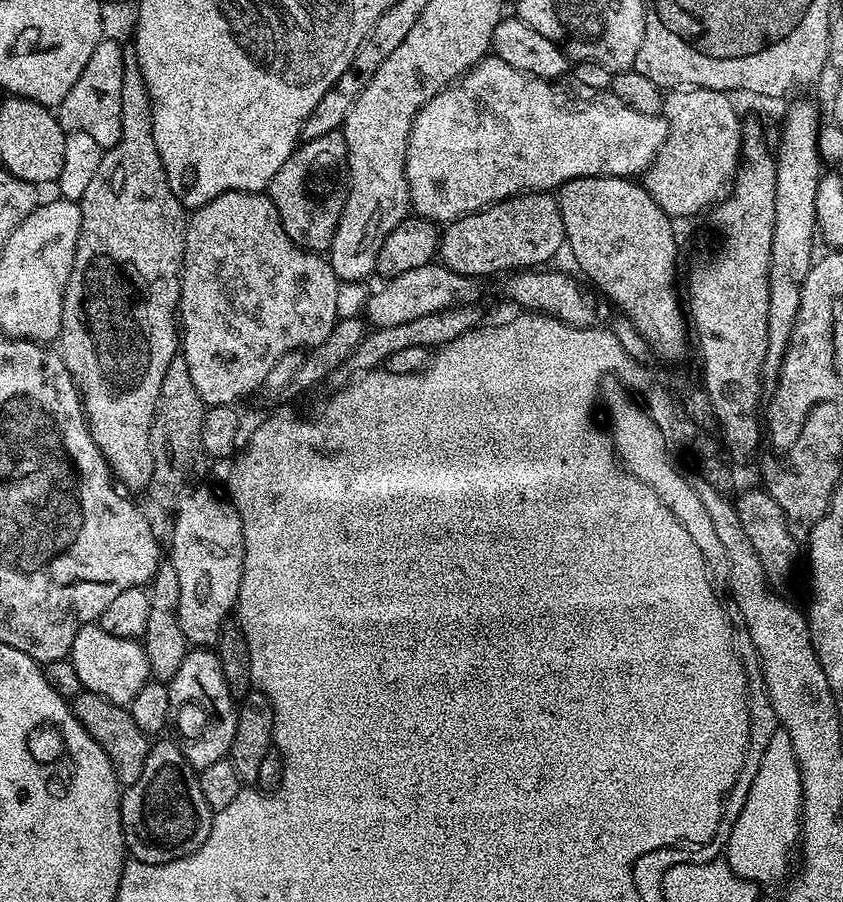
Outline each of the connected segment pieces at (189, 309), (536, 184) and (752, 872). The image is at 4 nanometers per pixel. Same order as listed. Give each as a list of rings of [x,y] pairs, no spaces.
[[[223,192],[218,198],[195,209],[184,225],[184,267],[180,270],[178,324],[182,329],[182,355],[186,366],[190,366],[190,382],[194,382],[194,390],[198,390],[204,405],[235,405],[236,400],[263,385],[266,374],[270,374],[270,369],[274,367],[274,362],[278,362],[278,358],[288,352],[312,349],[326,341],[338,321],[337,295],[340,284],[332,265],[321,253],[307,252],[292,241],[290,234],[286,234],[274,202],[264,192]]]
[[[489,54],[483,60],[479,60],[458,80],[449,84],[447,88],[443,88],[434,98],[430,98],[430,102],[426,102],[426,106],[422,106],[422,110],[418,110],[410,130],[404,173],[408,179],[408,189],[412,199],[411,207],[414,209],[415,215],[424,216],[428,220],[437,222],[451,222],[460,220],[472,212],[479,212],[480,209],[487,208],[489,204],[497,204],[499,200],[518,196],[522,192],[552,192],[559,189],[560,185],[567,180],[574,178],[582,178],[583,176],[639,177],[647,172],[651,164],[656,161],[658,150],[664,145],[667,137],[668,121],[664,119],[663,115],[638,114],[638,110],[626,106],[626,102],[622,102],[608,90],[595,92],[592,88],[584,88],[580,93],[568,92],[564,82],[553,82],[527,76],[522,74],[522,70],[514,70],[514,66],[506,66],[506,62]]]
[[[777,727],[770,737],[766,750],[762,750],[762,762],[758,762],[758,774],[754,774],[754,786],[750,786],[750,794],[746,794],[746,802],[730,830],[730,838],[724,844],[723,859],[728,861],[730,870],[750,883],[776,884],[779,880],[787,881],[788,863],[792,860],[792,851],[797,851],[798,841],[802,836],[802,809],[804,807],[804,791],[800,785],[800,767],[794,754],[794,746],[786,730]]]

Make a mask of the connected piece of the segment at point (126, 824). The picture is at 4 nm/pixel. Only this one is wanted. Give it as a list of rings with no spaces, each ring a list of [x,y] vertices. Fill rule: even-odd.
[[[175,739],[159,740],[149,747],[142,778],[127,785],[120,797],[120,821],[127,855],[147,864],[174,862],[196,852],[206,842],[206,834],[210,834],[214,815],[202,794],[197,769],[188,765]]]

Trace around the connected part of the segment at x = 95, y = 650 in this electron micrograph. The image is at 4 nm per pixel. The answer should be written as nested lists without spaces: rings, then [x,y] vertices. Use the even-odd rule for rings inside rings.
[[[99,623],[87,624],[74,634],[70,659],[74,670],[78,670],[78,682],[85,692],[93,692],[115,704],[129,705],[134,694],[150,679],[148,659],[144,645],[139,639],[118,638],[106,634]]]

